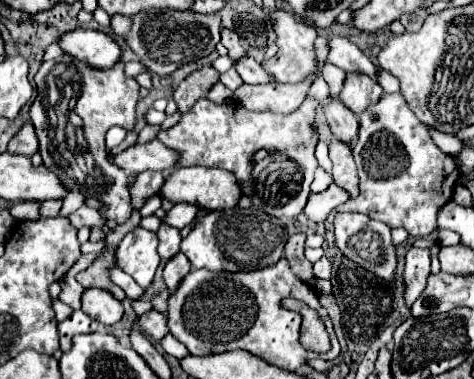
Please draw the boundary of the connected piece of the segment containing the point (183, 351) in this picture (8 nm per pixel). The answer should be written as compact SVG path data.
M167 334L167 336L160 341L160 344L167 354L171 354L171 356L175 356L175 358L179 358L179 360L189 354L189 350L187 350L173 334Z

